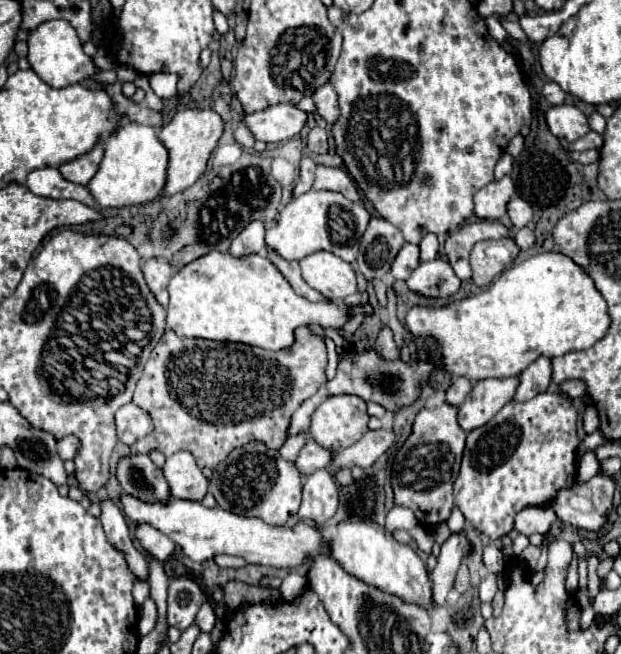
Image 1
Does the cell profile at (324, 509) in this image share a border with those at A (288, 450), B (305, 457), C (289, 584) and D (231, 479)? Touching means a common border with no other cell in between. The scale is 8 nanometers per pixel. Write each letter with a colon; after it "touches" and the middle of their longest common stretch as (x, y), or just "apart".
A: apart
B: touches (315, 471)
C: apart
D: touches (301, 491)

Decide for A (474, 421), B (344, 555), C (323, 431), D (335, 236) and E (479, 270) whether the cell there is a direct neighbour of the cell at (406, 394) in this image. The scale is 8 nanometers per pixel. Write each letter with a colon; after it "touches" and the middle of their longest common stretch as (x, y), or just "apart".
A: apart
B: apart
C: touches (329, 397)
D: apart
E: apart

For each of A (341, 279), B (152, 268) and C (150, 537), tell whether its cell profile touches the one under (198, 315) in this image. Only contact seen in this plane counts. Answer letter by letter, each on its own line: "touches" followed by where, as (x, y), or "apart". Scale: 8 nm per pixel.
A: touches (334, 300)
B: touches (167, 290)
C: apart

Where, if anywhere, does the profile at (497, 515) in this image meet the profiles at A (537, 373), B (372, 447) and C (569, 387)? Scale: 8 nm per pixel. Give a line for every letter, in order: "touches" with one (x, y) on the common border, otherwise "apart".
A: touches (531, 397)
B: apart
C: touches (563, 394)

